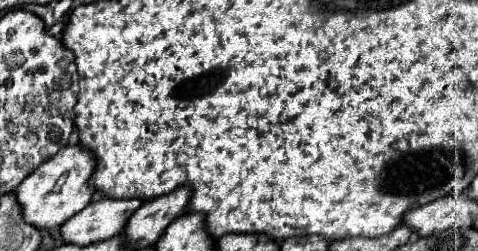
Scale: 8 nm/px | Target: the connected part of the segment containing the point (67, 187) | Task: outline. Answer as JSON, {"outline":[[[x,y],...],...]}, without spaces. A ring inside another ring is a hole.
{"outline":[[[79,143],[63,147],[53,159],[41,163],[41,167],[37,167],[31,175],[27,175],[23,183],[17,187],[17,199],[21,201],[25,221],[39,229],[51,229],[63,225],[75,213],[85,209],[91,203],[91,197],[95,193],[95,189],[89,185],[89,179],[95,173],[95,165],[97,165],[97,157],[91,151],[83,149]],[[65,173],[69,173],[67,183],[63,185],[61,193],[53,193],[55,183]]]}

